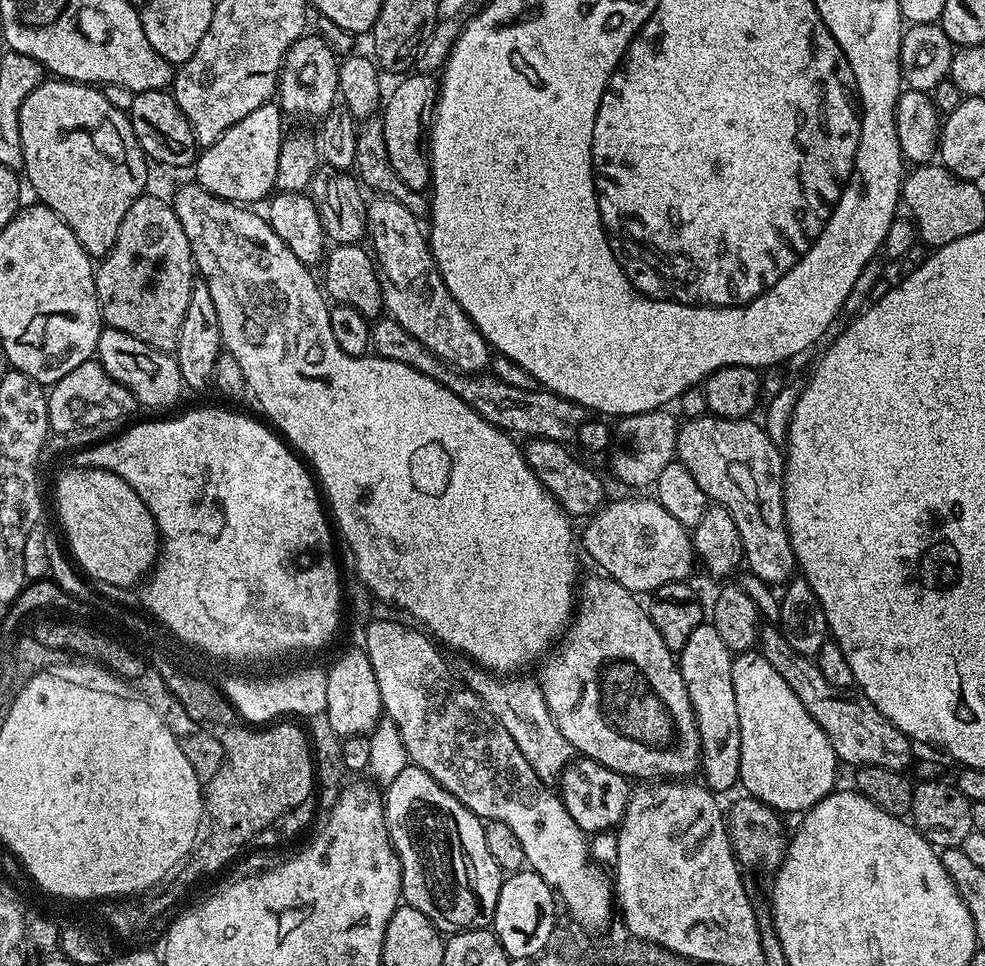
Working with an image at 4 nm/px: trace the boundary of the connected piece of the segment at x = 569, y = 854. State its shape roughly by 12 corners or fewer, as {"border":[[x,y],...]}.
{"border":[[367,625],[409,761],[501,820],[550,883],[576,856],[563,800],[443,651]]}

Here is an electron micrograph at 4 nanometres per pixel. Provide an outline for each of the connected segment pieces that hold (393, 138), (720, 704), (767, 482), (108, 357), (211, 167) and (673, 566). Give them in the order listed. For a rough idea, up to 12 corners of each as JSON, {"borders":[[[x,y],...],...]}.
{"borders":[[[408,74],[382,108],[388,168],[415,192],[432,182],[432,76]],[[701,622],[678,654],[700,740],[699,771],[737,787],[734,653]],[[752,418],[685,419],[676,456],[783,585],[785,457]],[[105,327],[96,356],[137,405],[186,392],[175,355]],[[281,105],[199,153],[198,183],[244,206],[276,188]],[[654,498],[605,503],[584,546],[633,594],[687,581],[693,537]]]}

